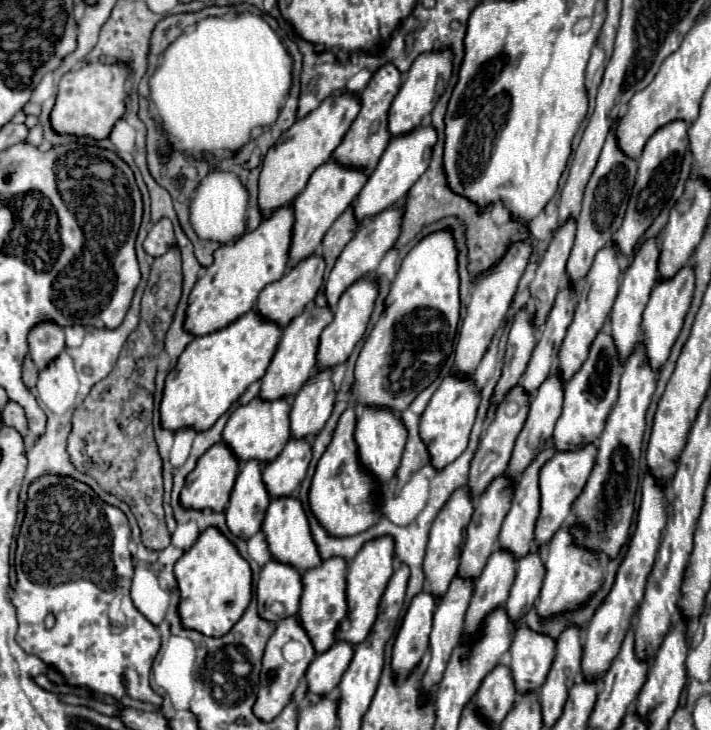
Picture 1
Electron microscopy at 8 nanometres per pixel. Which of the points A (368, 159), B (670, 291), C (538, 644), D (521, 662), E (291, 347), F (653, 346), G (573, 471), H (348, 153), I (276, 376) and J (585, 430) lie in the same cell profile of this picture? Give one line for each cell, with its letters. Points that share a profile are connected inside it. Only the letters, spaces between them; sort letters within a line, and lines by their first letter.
A H
B F
C D
E I
G
J

